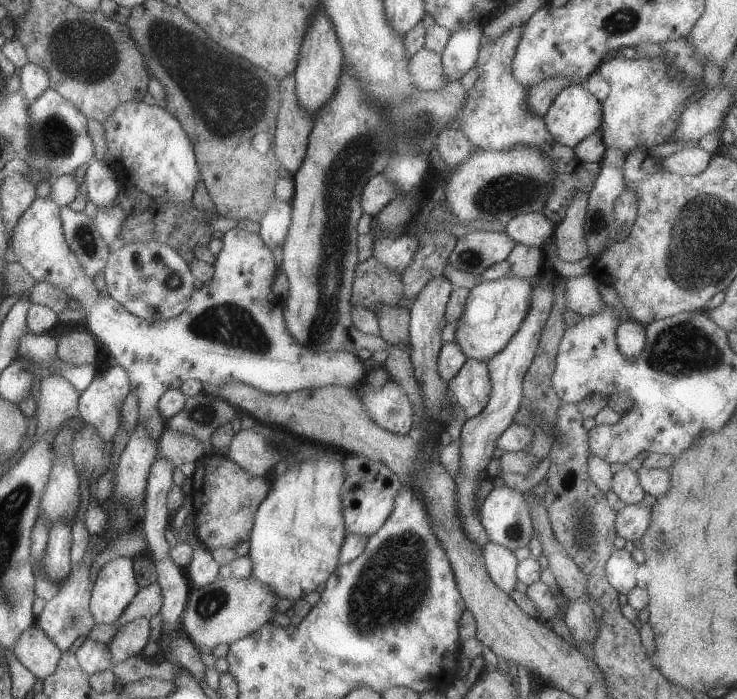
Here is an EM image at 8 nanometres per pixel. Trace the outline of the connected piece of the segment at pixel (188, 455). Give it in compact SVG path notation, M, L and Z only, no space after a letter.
M167 428L156 444L159 456L173 464L173 467L179 467L186 462L196 463L205 454L203 444L195 436L173 432Z

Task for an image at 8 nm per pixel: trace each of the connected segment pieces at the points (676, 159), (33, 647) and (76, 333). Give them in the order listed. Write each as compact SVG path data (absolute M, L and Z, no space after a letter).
M699 146L683 148L667 158L660 158L659 164L667 173L679 176L697 176L701 174L708 165L712 154Z
M35 623L19 634L10 652L38 680L53 674L61 654Z
M70 330L56 339L56 354L62 365L93 365L97 346L88 330Z

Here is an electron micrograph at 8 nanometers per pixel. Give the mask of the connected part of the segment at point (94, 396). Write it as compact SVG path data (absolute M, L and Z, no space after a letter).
M111 360L107 368L96 373L91 384L78 393L77 412L81 416L80 420L83 424L88 423L93 426L99 438L103 442L109 442L110 445L113 443L113 436L115 436L117 428L122 425L120 422L120 408L128 392L129 381L125 370Z

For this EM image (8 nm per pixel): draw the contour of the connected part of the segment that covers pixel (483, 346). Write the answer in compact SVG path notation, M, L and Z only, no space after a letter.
M505 276L497 280L483 281L469 290L465 300L465 310L457 321L454 342L467 358L487 361L503 347L519 330L521 322L527 316L529 300L533 294L533 282L529 278Z

